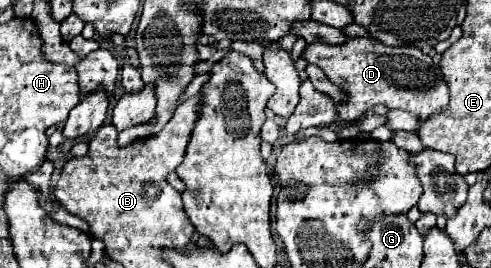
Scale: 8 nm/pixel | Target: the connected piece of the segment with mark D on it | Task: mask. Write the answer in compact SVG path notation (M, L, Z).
M349 38L343 46L329 46L321 42L307 44L301 56L305 56L307 64L319 66L333 84L347 92L349 102L335 106L339 120L357 120L377 104L409 110L427 120L433 112L443 110L449 104L449 88L443 82L439 66L435 66L431 56L423 54L423 50L415 46L391 48L375 38Z

